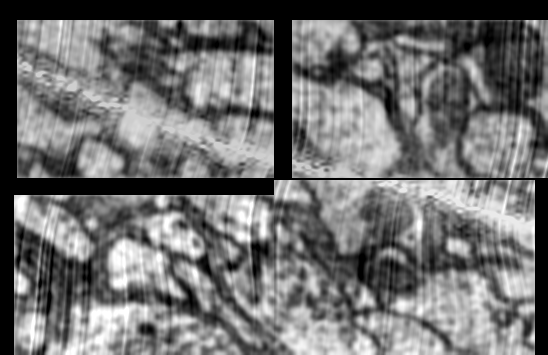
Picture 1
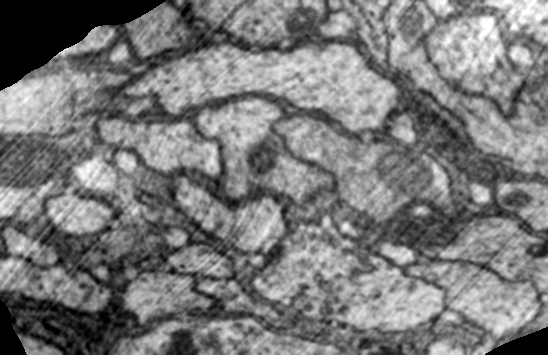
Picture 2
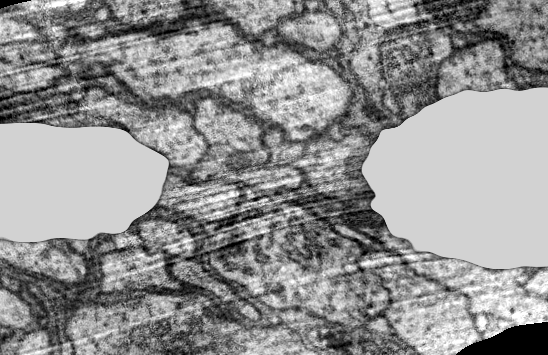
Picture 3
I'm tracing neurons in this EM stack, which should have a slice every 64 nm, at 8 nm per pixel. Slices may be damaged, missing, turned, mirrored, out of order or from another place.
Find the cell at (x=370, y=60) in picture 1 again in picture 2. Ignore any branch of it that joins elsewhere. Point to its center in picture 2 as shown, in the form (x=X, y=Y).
(x=342, y=24)

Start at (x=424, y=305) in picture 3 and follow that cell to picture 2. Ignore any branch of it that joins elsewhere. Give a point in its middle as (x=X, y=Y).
(x=502, y=305)

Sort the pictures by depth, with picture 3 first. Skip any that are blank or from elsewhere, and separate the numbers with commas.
3, 1, 2

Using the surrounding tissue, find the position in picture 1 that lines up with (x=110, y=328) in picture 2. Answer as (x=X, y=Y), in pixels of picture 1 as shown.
(x=81, y=281)

